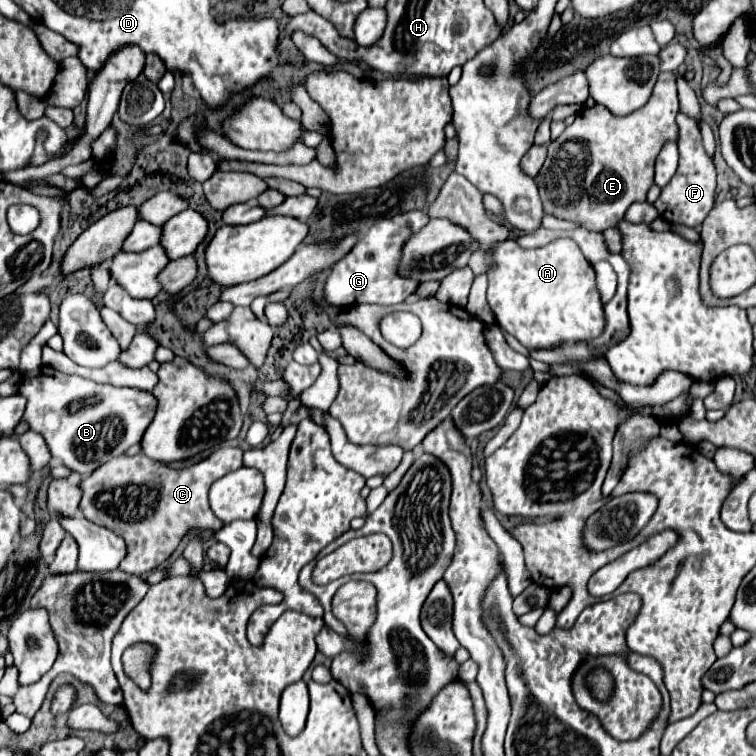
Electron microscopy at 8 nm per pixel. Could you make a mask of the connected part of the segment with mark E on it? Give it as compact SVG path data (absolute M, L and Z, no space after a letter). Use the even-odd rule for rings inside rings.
M661 73L647 105L627 117L615 117L603 105L577 113L577 119L547 145L549 155L535 179L545 213L605 231L623 219L631 203L645 201L663 141L677 141L675 79L675 73Z

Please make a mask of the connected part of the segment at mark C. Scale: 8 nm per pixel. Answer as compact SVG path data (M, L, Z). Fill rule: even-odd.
M221 447L217 449L215 453L211 453L207 459L201 459L199 463L187 467L187 469L181 469L181 471L175 471L171 467L165 467L163 463L159 461L153 461L149 459L145 453L137 453L135 457L127 457L127 455L121 455L117 459L109 459L107 463L103 463L101 467L97 467L85 481L81 481L81 489L83 489L83 499L81 499L81 513L89 519L89 521L95 521L97 525L103 525L115 533L119 533L125 541L127 541L127 557L123 559L123 563L119 565L121 571L127 571L131 575L147 575L147 571L153 571L157 569L163 561L167 561L171 557L171 553L177 549L179 541L183 539L183 535L187 535L189 531L219 531L223 527L223 521L213 513L211 507L209 507L209 501L207 501L207 493L209 493L209 487L213 481L217 481L219 477L231 473L231 471L237 471L239 467L243 467L243 451L241 447ZM131 491L139 493L139 495L145 495L143 491L153 491L155 495L155 501L153 501L153 513L151 517L133 517L133 513L125 513L125 519L123 519L123 513L121 513L121 507L119 503L115 503L113 495L117 493L117 497L123 495L125 499L125 493L129 495L129 499L133 499Z

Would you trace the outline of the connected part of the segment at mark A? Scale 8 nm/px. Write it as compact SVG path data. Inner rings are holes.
M557 239L541 249L521 249L515 241L503 241L493 249L495 265L489 269L487 301L497 317L497 323L525 347L551 347L565 339L593 339L603 331L603 303L595 287L595 271L583 257L581 249L571 239Z

